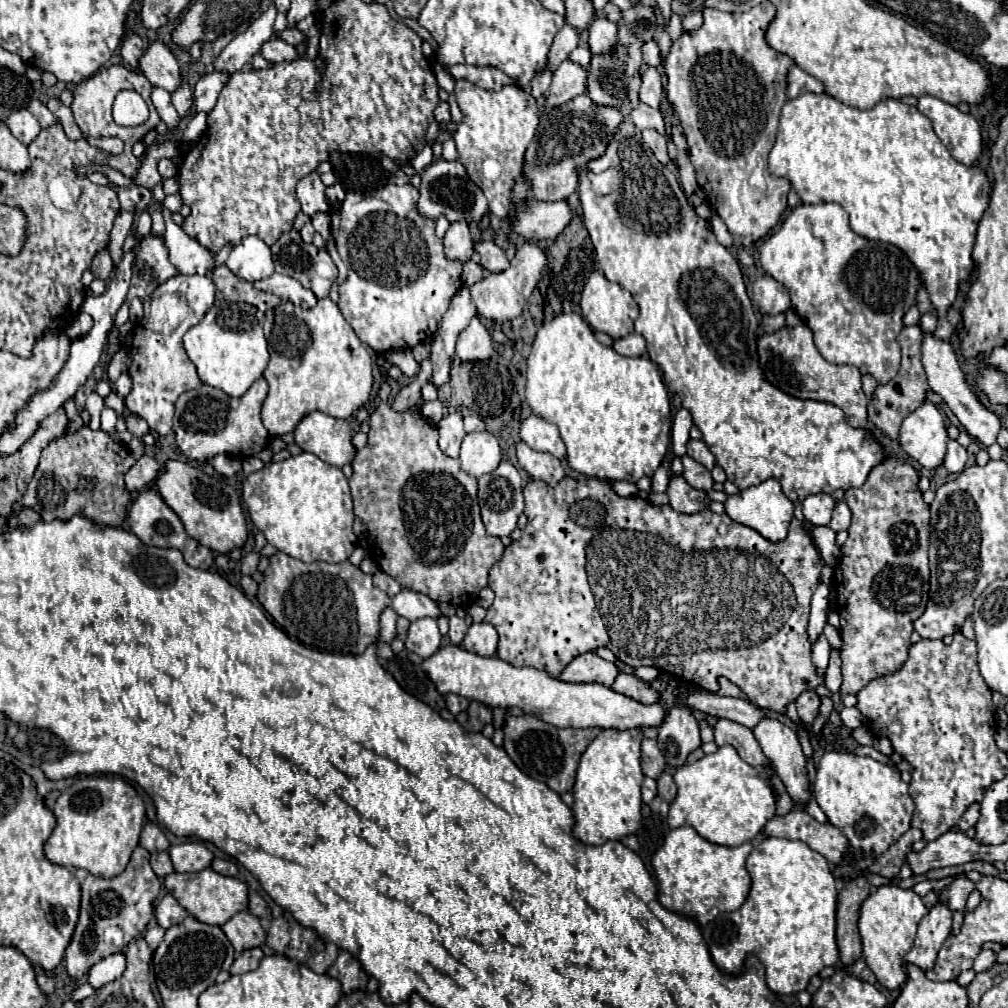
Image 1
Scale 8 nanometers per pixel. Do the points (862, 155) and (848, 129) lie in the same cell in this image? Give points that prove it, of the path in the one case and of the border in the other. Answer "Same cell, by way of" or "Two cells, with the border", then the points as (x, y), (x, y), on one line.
Same cell, by way of (856, 153)

